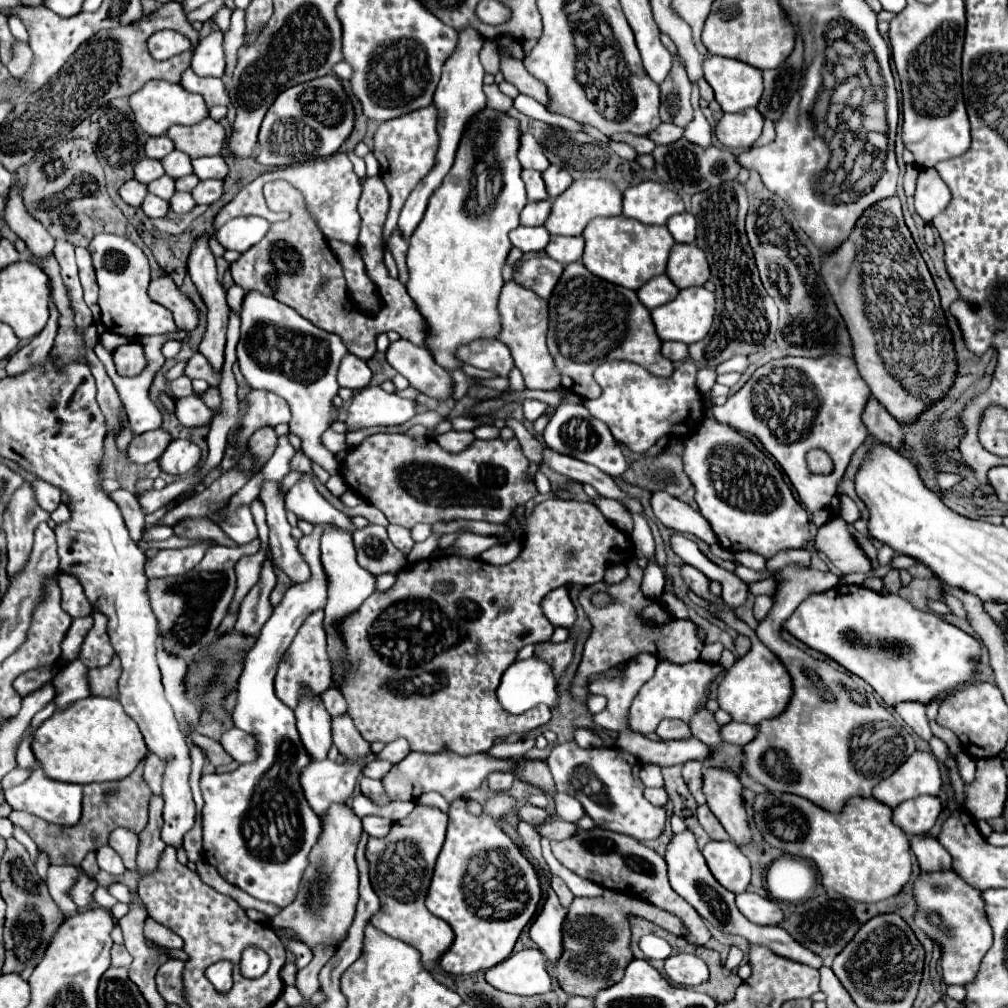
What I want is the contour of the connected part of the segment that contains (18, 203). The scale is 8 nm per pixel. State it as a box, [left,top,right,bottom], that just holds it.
[5,180,53,258]

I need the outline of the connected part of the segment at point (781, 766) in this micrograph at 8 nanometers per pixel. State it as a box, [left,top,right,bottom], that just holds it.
[743,564,891,812]

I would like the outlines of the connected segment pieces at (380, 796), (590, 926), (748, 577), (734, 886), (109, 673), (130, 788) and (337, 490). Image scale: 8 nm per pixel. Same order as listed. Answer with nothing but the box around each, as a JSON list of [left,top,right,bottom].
[[359,776,389,804],[555,890,685,998],[734,565,771,584],[703,842,751,894],[87,658,121,698],[9,762,151,864],[327,474,347,496]]

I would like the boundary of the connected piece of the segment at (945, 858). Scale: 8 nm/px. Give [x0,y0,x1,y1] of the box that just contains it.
[913,836,951,870]

